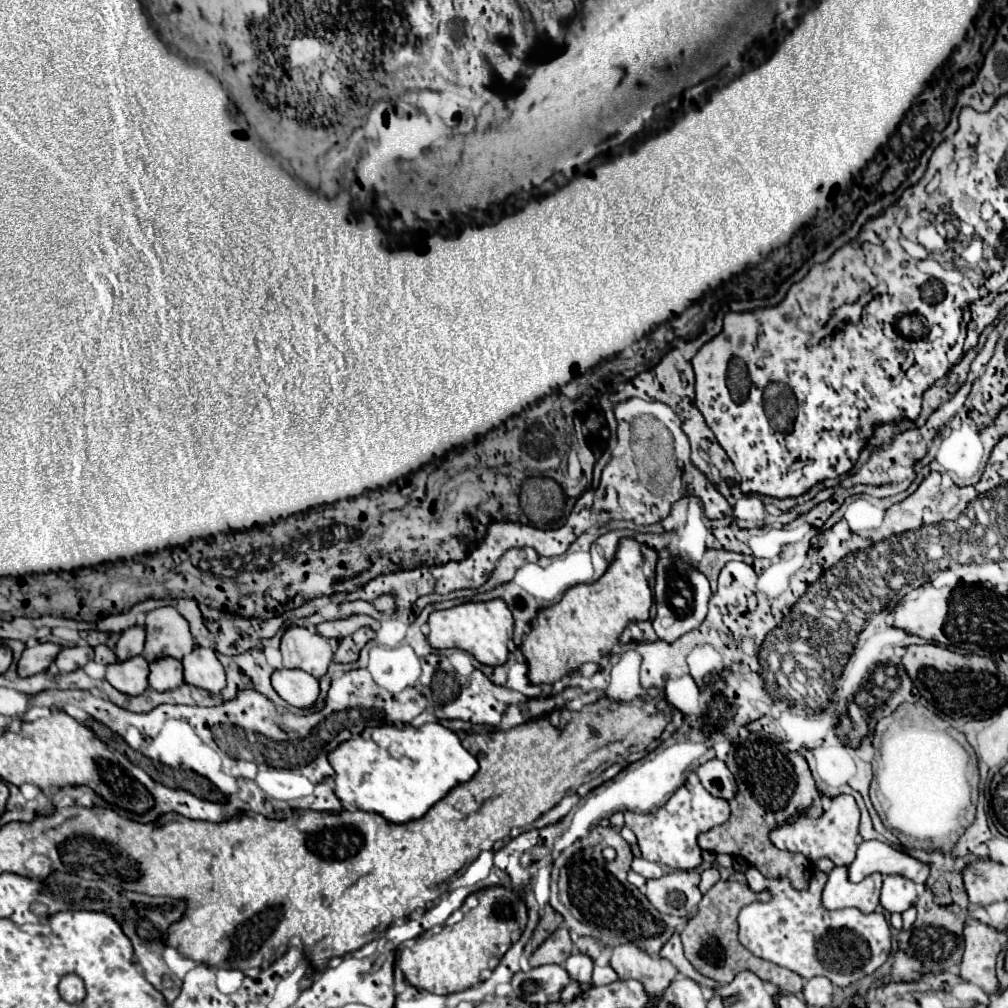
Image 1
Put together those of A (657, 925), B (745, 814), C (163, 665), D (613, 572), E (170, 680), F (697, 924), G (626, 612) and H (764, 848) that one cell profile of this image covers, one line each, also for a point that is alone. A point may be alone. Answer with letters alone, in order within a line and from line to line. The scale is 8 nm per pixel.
A
B H
C E
D G
F

